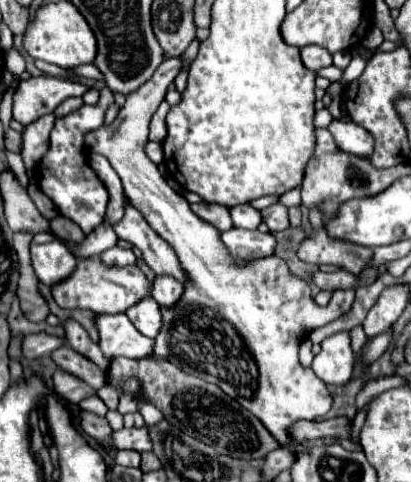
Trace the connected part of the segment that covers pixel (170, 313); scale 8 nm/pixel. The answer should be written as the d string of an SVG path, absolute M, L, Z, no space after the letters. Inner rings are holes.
M171 57L165 59L153 73L153 77L141 85L135 93L131 93L125 101L125 107L119 111L117 119L109 125L103 125L95 131L89 131L85 135L85 147L91 153L99 153L107 157L111 167L117 171L117 175L123 181L125 195L129 201L141 211L141 215L147 219L147 223L161 235L169 245L179 255L179 261L183 269L187 271L189 283L185 285L185 293L181 301L171 307L171 309L161 309L163 311L163 329L155 339L155 355L171 361L173 365L181 367L183 371L201 377L209 383L219 385L229 397L237 399L239 405L243 405L247 411L251 411L261 423L271 431L271 435L281 443L281 445L297 445L287 433L287 427L297 421L297 419L317 419L323 417L331 409L331 395L325 387L325 383L315 377L311 369L305 369L299 365L299 345L305 339L303 329L305 327L323 327L329 321L335 321L343 313L347 313L353 305L355 291L353 289L343 289L335 291L327 307L317 307L315 301L311 299L311 289L305 279L295 277L289 273L287 263L277 257L261 257L257 261L247 261L245 265L239 265L229 257L229 251L225 245L221 245L221 231L207 221L201 221L191 209L185 197L175 193L165 177L159 173L157 165L149 161L149 157L143 151L143 145L147 143L147 133L149 133L149 121L153 113L157 111L159 103L165 99L167 89L173 85L175 77L183 69L183 59L181 57Z

